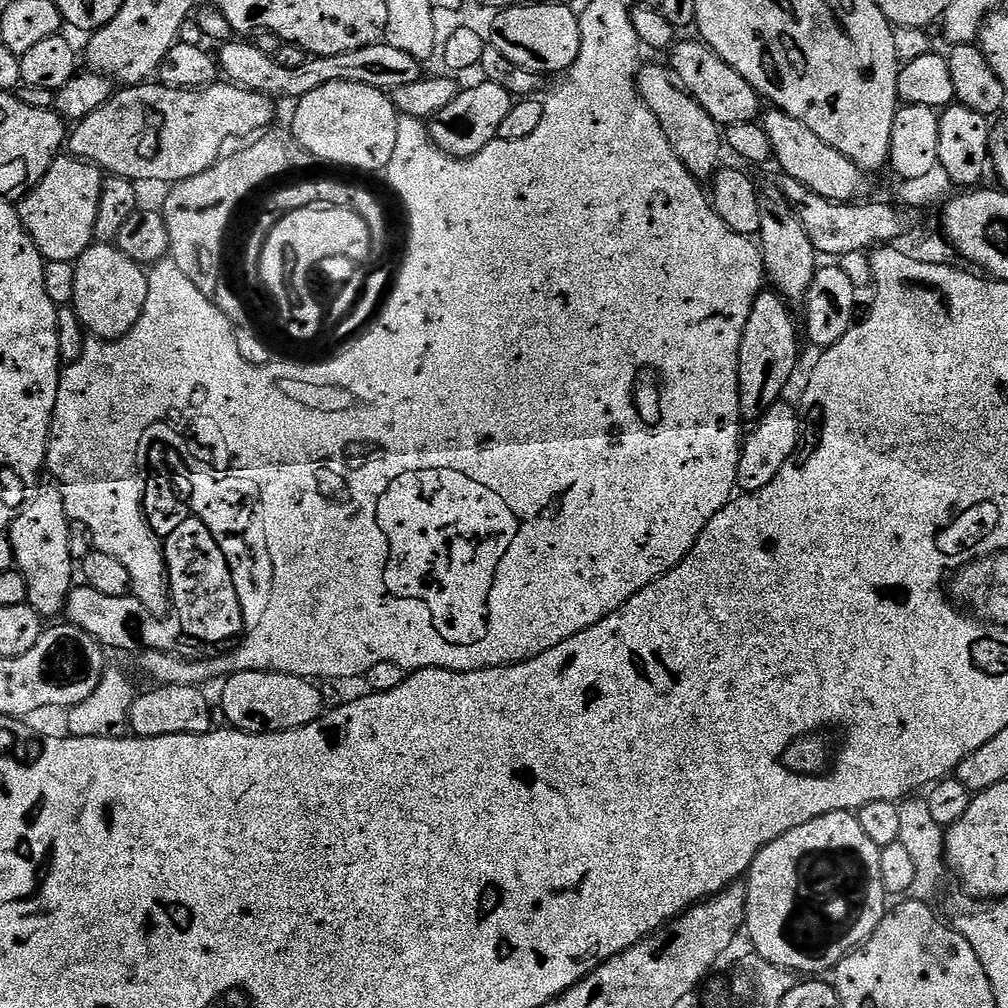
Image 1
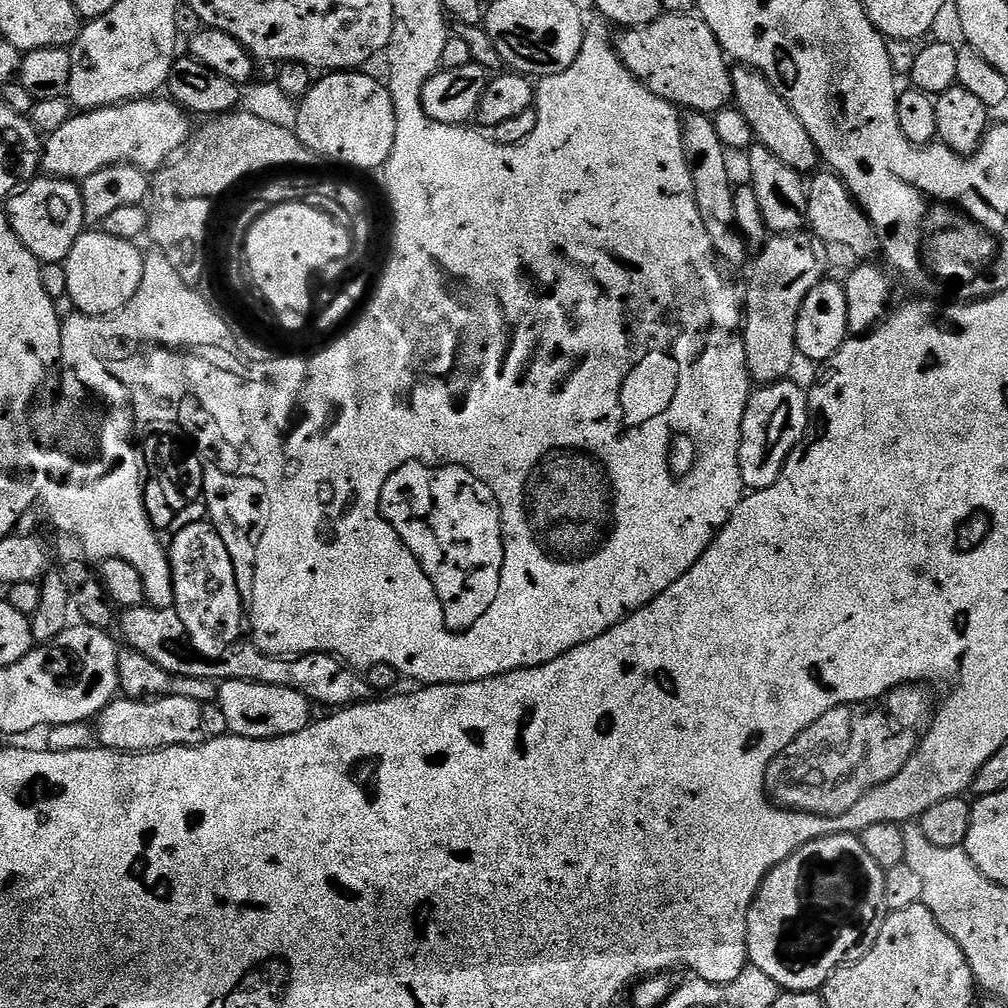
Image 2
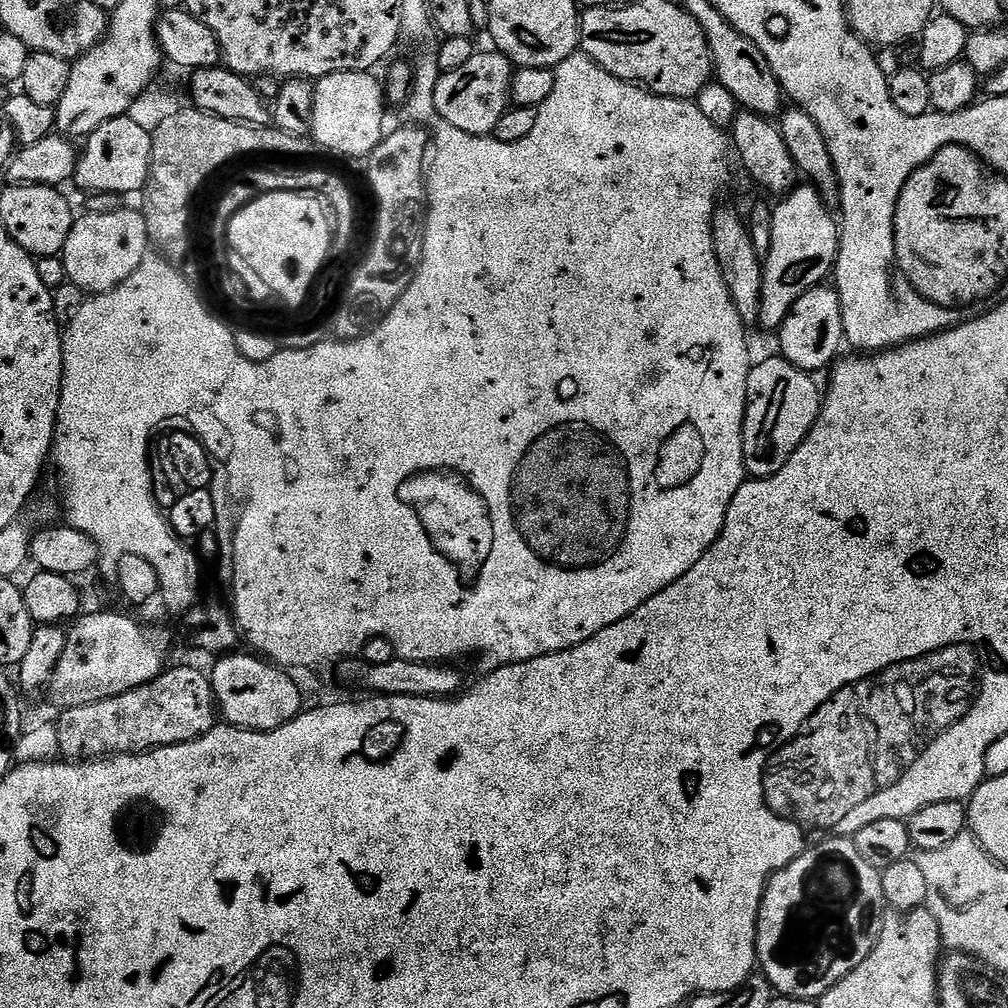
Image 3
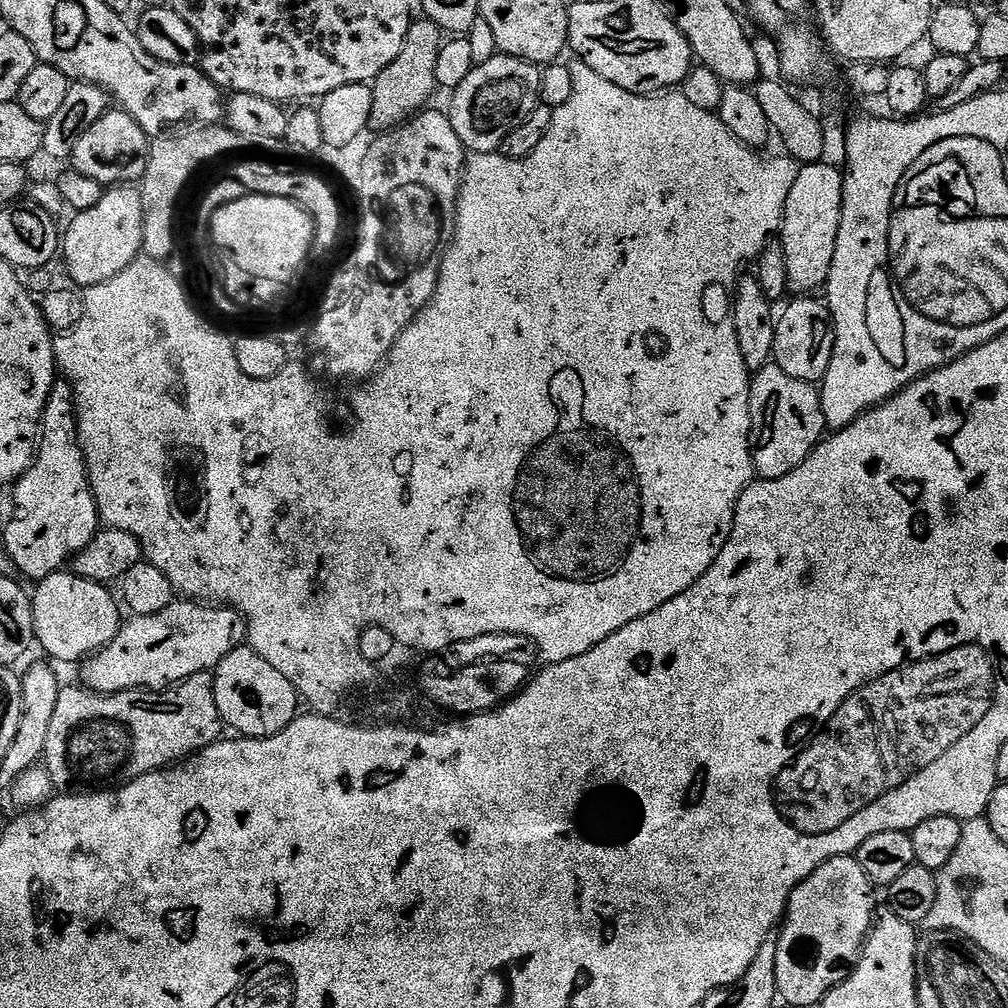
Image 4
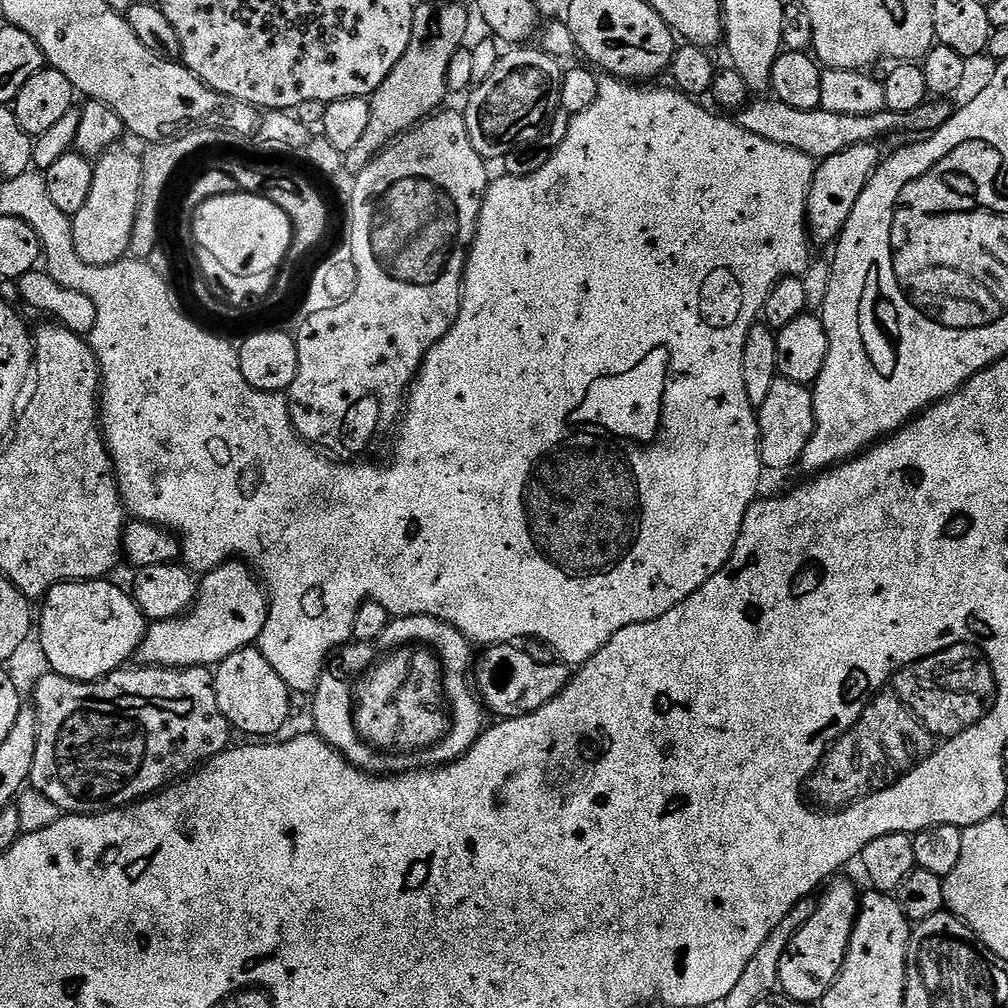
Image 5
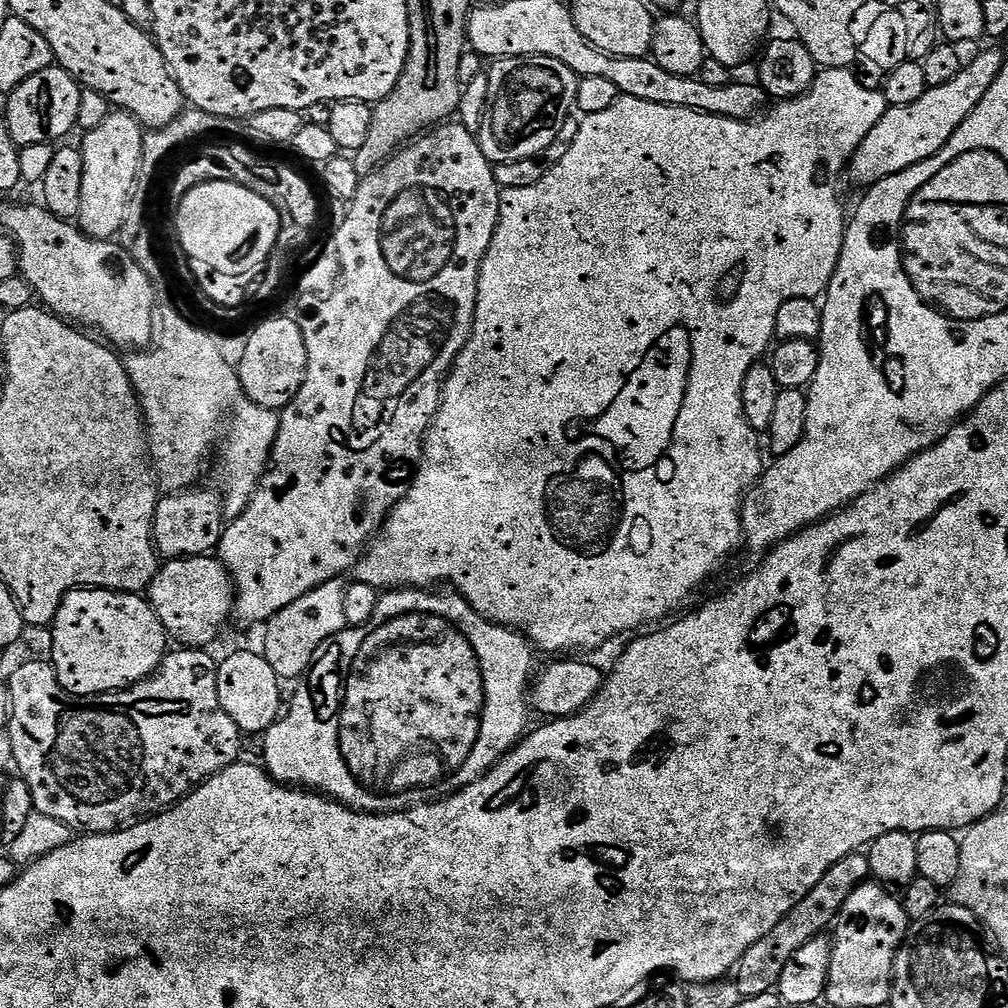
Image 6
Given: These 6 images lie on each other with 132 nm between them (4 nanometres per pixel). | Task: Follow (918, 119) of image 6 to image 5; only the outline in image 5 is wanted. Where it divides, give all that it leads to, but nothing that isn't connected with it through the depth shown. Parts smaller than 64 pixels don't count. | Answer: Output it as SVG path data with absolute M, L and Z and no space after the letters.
M875 143L859 144L816 164L816 173L808 195L806 217L806 227L813 245L828 243L831 245L839 237L844 223L850 218L850 210L854 210L854 202L858 202L858 194L862 192L866 182L876 173L876 168L880 165L882 152L877 148Z

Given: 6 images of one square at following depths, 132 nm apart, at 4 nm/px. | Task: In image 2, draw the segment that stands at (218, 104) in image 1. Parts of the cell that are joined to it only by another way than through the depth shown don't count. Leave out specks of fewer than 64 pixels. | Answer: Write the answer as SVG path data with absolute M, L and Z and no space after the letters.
M171 99L128 100L109 108L94 108L73 114L66 126L58 126L43 141L42 168L57 180L83 182L90 174L112 164L133 164L155 174L188 143L194 132L189 113Z

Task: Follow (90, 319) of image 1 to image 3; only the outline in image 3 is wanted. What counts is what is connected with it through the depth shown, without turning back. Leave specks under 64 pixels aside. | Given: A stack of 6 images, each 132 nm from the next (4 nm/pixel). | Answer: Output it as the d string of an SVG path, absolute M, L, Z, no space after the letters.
M122 206L116 212L103 212L97 216L84 214L81 220L79 217L73 223L70 238L66 238L66 246L62 253L64 275L71 283L73 280L84 291L84 294L108 292L111 288L117 288L119 284L126 282L126 278L130 278L130 274L138 270L149 248L148 227L144 221L143 211L131 212L128 206Z

